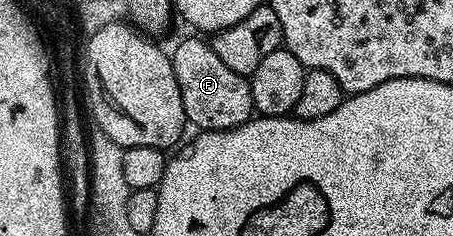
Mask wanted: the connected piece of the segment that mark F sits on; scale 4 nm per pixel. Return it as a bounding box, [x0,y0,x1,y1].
[172,35,255,130]

